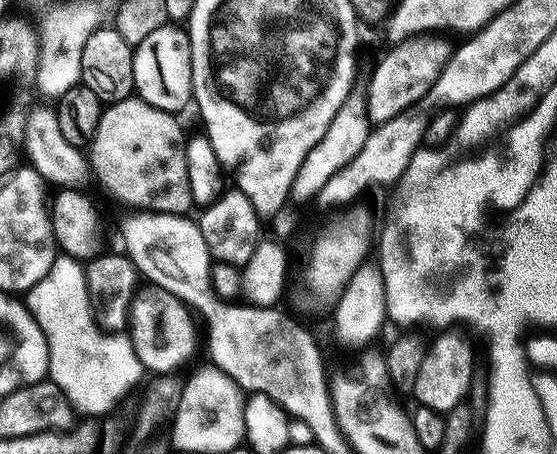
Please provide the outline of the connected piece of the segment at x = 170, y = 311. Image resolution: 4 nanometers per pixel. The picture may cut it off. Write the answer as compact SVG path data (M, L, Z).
M155 287L148 291L144 294L141 292L132 303L130 338L138 359L149 374L172 375L176 373L175 369L182 368L195 355L199 345L201 348L202 337L196 334L197 322L193 310L166 291Z

